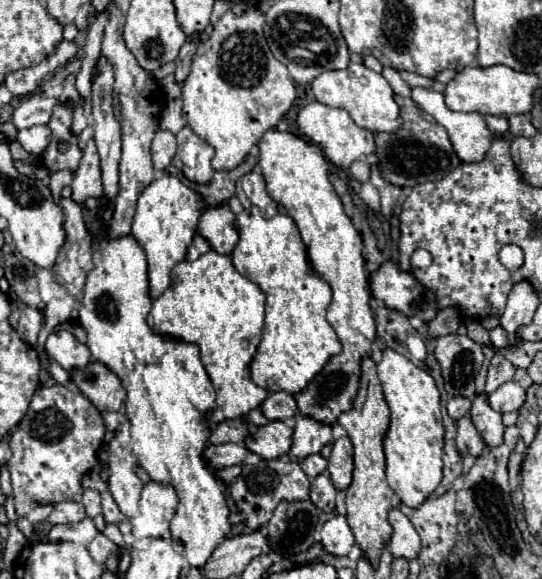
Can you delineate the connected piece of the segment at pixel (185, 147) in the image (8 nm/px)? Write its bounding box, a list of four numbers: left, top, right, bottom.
[172,127,214,183]

